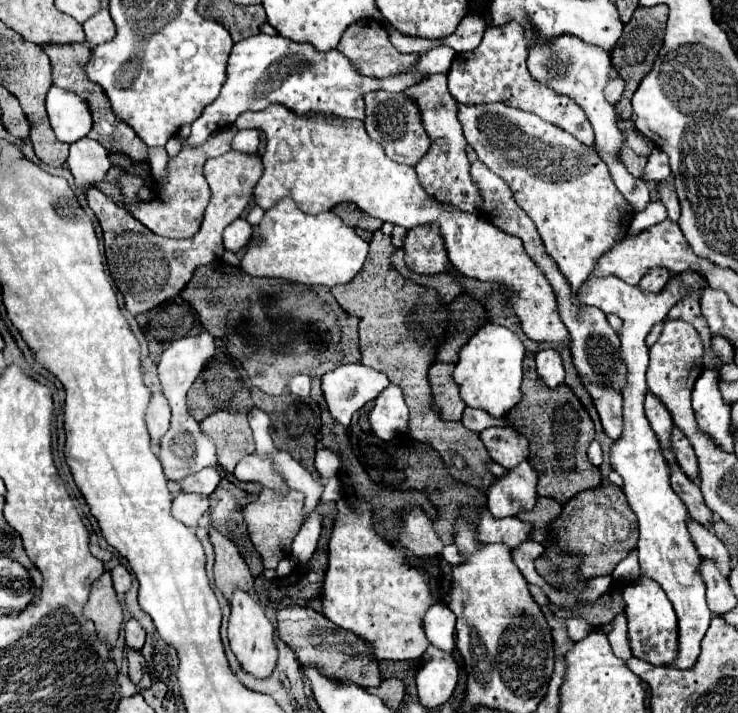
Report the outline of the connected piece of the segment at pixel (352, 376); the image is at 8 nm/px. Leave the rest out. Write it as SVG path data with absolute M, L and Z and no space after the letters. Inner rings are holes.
M365 364L337 366L321 382L329 412L345 428L351 422L351 414L365 402L377 398L385 386L389 386L389 378Z

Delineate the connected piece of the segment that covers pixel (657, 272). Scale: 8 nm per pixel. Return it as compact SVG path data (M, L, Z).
M653 268L651 272L647 272L641 282L639 282L639 288L645 292L645 294L659 294L667 282L669 282L669 276L671 272L665 270L665 268Z

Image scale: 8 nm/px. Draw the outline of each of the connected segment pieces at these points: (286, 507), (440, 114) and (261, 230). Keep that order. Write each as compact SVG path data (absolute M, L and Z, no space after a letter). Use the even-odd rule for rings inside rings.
M261 490L259 498L245 506L243 516L247 522L251 542L263 558L263 566L275 570L283 558L291 556L291 542L303 522L303 494L291 490L285 496L281 496L273 490Z
M439 74L427 76L427 80L421 80L419 84L407 88L405 92L411 98L415 98L415 102L421 110L423 126L431 138L429 152L415 166L421 186L425 188L425 192L435 196L443 204L451 204L459 210L473 212L473 214L479 212L481 210L481 196L479 196L479 188L475 186L475 182L469 176L469 160L465 156L467 142L463 136L461 122L457 118L457 112L459 112L457 102L451 98L451 94L447 90L447 78L439 76Z
M283 198L265 212L257 226L257 240L247 248L241 270L251 276L273 276L299 284L325 284L329 288L351 282L363 268L367 258L367 242L357 236L353 228L343 224L335 212L317 216L301 212L291 198Z

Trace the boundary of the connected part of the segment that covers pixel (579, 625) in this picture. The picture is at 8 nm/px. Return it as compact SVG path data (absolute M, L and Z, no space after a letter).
M569 618L569 620L565 620L565 626L567 626L569 636L571 636L573 642L581 640L583 636L587 636L591 632L591 626L585 620L581 620L581 618Z

